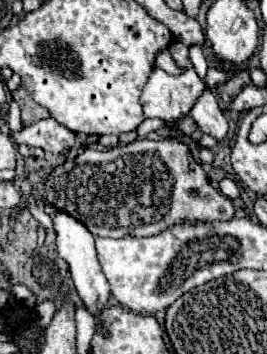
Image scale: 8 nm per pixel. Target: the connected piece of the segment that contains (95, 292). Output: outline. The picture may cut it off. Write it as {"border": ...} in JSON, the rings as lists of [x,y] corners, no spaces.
{"border":[[[44,206],[44,210],[54,218],[54,228],[56,228],[56,246],[58,246],[58,254],[68,262],[70,266],[70,274],[76,286],[76,292],[84,304],[84,308],[92,314],[98,316],[104,312],[104,308],[108,306],[110,300],[110,284],[98,264],[96,258],[96,248],[94,248],[94,236],[88,232],[88,228],[84,224],[80,224],[78,220],[74,220],[72,216],[58,212],[54,206]]]}

